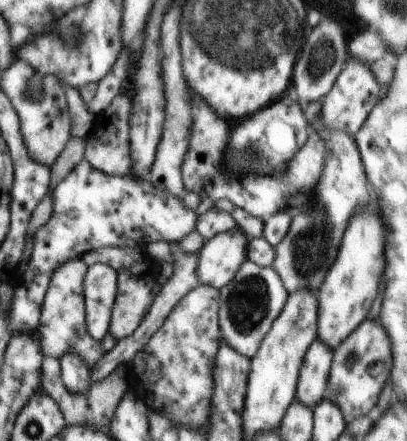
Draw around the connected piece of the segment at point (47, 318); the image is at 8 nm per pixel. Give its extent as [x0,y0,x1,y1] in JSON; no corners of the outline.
[36,259,106,369]

